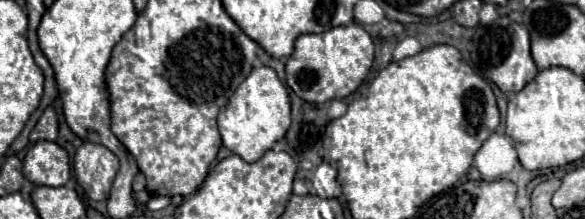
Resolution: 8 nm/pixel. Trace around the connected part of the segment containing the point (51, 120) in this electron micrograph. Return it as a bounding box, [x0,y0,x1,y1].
[30,106,58,144]

